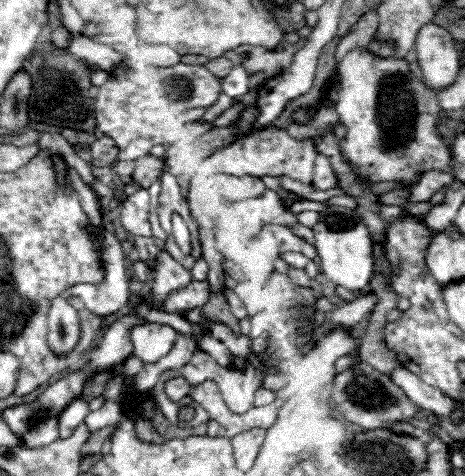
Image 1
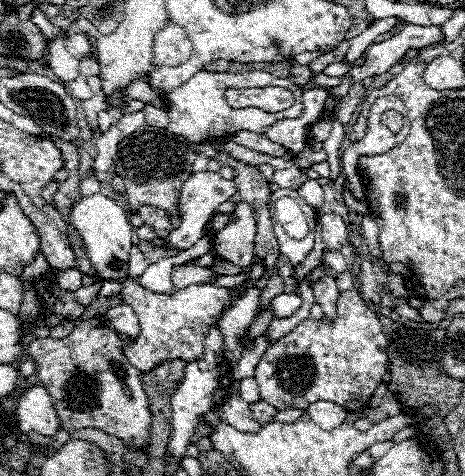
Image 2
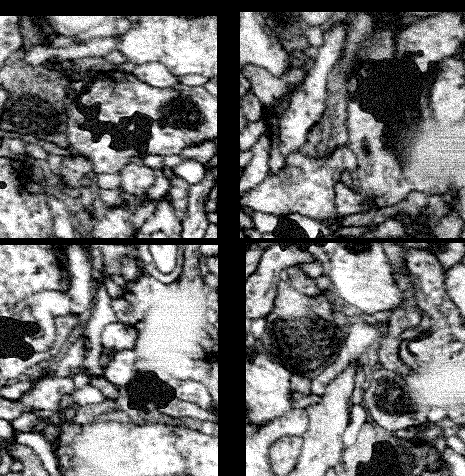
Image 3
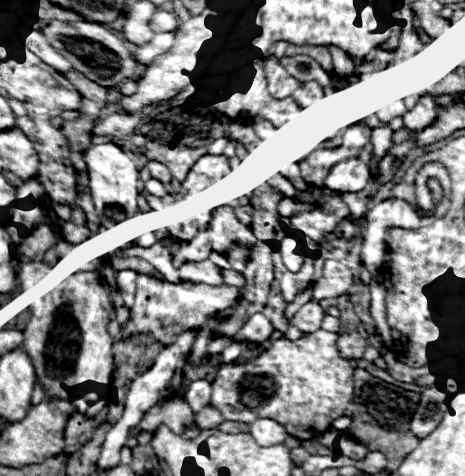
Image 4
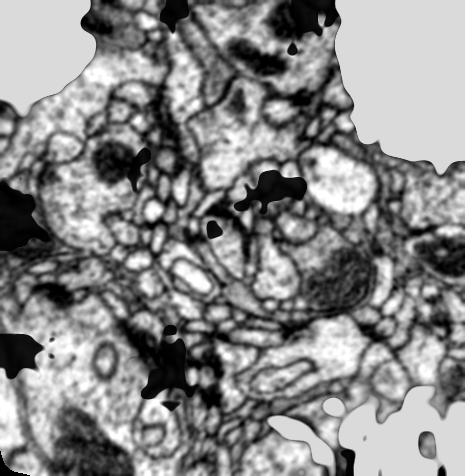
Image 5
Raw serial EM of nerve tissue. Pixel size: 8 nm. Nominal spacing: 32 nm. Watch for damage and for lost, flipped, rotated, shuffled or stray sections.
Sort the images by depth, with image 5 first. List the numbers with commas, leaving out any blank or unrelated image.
5, 2, 3, 4, 1

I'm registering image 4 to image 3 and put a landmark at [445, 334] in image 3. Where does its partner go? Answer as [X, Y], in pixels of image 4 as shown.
[34, 108]

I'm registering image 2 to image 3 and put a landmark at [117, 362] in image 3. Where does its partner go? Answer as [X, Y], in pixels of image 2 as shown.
[316, 106]

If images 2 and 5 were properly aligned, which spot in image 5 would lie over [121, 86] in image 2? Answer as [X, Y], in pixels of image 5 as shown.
[406, 320]

